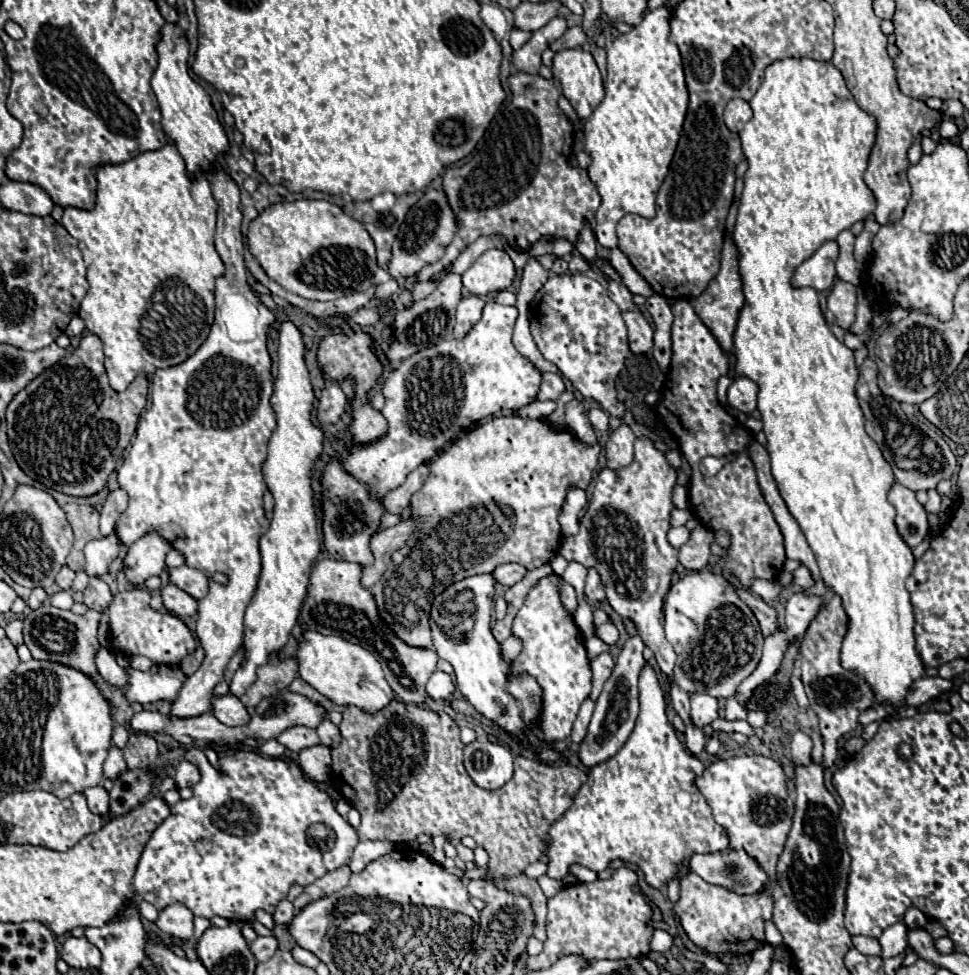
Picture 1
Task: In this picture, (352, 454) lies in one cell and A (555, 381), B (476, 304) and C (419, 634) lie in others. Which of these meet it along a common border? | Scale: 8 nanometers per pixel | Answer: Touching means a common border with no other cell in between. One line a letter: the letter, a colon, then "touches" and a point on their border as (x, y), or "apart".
A: touches (539, 385)
B: touches (472, 326)
C: touches (463, 433)

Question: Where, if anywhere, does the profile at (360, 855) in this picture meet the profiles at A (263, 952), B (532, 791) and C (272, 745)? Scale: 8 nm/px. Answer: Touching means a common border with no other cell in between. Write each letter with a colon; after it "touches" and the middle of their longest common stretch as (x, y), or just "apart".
A: apart
B: touches (381, 840)
C: apart

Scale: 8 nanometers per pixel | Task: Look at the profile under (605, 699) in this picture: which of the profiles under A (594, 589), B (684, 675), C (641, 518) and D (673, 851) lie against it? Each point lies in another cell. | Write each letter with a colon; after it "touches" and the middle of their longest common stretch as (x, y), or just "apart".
A: apart
B: apart
C: touches (642, 639)
D: touches (634, 724)

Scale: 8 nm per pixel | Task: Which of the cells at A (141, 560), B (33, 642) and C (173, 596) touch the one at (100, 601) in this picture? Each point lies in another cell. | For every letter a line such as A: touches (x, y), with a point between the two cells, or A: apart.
A: apart
B: touches (95, 610)
C: apart

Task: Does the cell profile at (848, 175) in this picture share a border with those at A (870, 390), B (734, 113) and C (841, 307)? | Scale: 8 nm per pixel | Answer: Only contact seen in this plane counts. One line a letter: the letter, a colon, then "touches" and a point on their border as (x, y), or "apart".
A: touches (866, 430)
B: touches (749, 119)
C: touches (825, 318)

